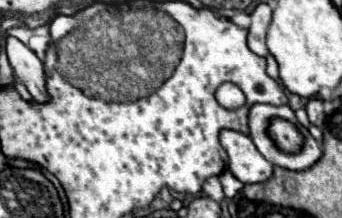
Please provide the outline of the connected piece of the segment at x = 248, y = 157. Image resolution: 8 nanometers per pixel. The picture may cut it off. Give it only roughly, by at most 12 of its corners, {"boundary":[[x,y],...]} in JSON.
{"boundary":[[224,129],[228,171],[244,185],[264,183],[274,165],[248,135]]}

